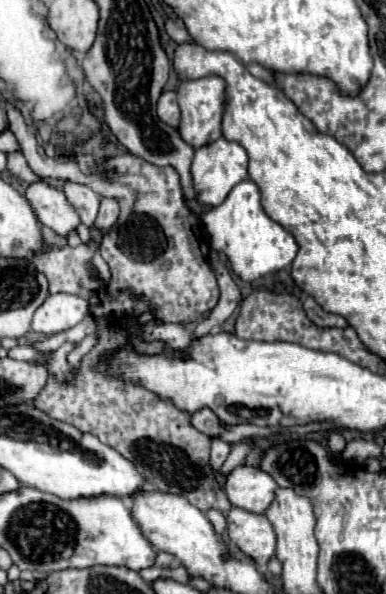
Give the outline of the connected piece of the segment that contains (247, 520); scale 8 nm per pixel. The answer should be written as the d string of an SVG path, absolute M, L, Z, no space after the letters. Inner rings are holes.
M232 508L226 518L232 544L244 556L254 558L258 566L266 566L276 550L276 534L268 518L242 508Z

